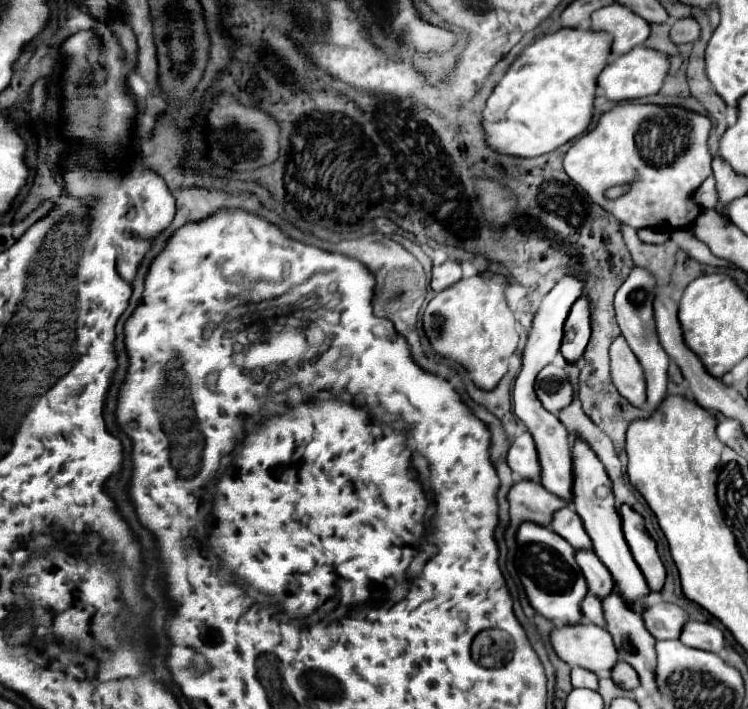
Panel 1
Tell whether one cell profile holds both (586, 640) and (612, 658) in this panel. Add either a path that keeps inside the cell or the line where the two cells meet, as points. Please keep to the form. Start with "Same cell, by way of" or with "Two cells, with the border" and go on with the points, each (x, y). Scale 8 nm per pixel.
Same cell, by way of (597, 655)

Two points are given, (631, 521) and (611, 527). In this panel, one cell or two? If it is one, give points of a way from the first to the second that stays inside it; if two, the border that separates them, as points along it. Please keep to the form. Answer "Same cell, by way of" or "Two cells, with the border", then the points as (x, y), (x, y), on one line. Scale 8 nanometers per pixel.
Two cells, with the border (618, 506), (617, 511), (622, 521), (622, 532), (624, 533), (626, 544), (630, 548), (634, 562), (636, 562), (640, 572), (644, 575)

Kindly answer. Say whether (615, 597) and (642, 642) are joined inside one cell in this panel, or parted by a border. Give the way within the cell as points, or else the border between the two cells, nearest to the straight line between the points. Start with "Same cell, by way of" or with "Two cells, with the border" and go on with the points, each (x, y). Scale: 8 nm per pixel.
Same cell, by way of (628, 617)

